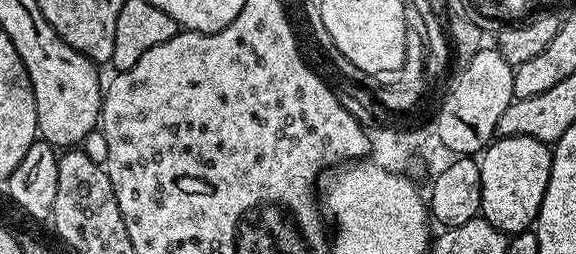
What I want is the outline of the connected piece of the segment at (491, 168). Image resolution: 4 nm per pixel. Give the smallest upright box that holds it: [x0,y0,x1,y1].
[481,136,552,234]

